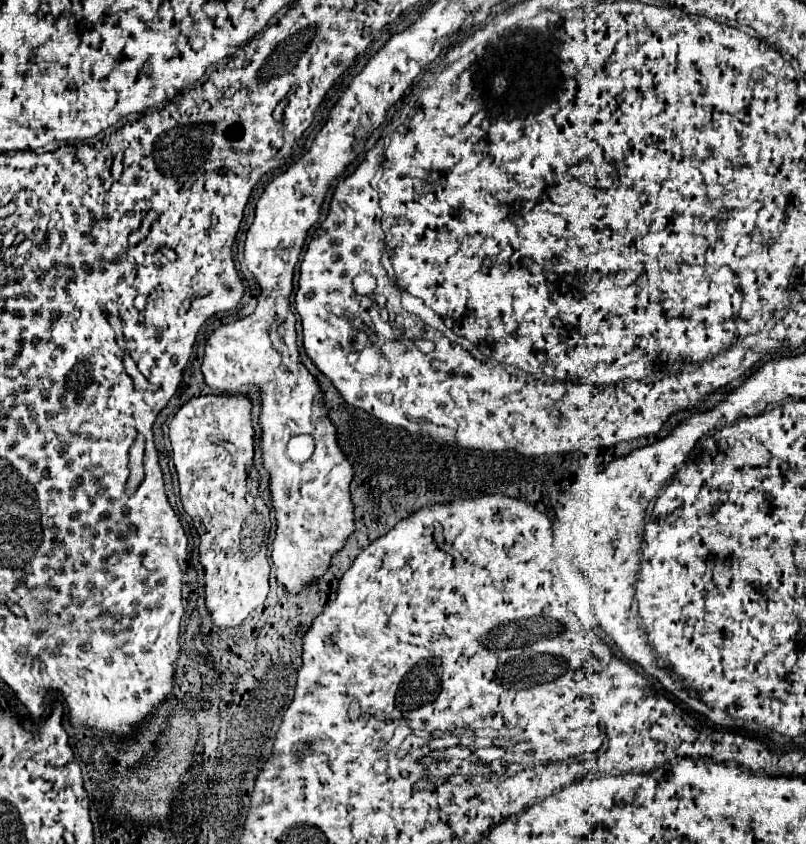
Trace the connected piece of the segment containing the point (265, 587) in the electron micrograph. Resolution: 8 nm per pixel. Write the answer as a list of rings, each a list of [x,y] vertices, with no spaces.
[[[245,393],[237,395],[199,395],[189,399],[169,423],[172,459],[178,476],[180,498],[185,513],[193,519],[201,537],[201,565],[205,567],[205,599],[213,615],[213,623],[221,629],[237,627],[245,617],[259,607],[269,593],[269,561],[267,539],[271,531],[269,509],[259,493],[259,473],[253,463],[251,399]]]

